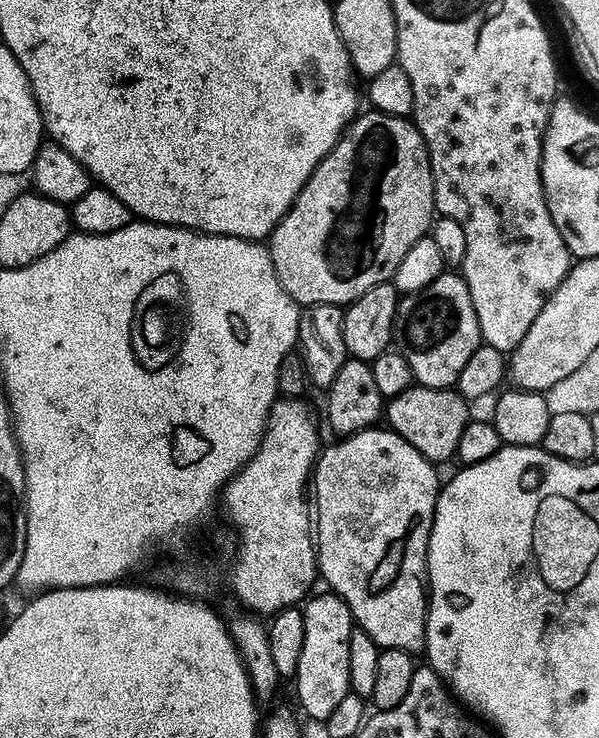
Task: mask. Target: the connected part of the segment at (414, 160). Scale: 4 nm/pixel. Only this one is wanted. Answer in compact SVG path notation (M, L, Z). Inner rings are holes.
M368 110L368 113L357 115L352 123L344 130L344 135L340 141L333 146L322 158L322 162L310 174L306 186L296 196L296 200L290 206L290 210L285 216L276 223L276 229L272 235L267 237L266 247L270 258L274 262L274 270L290 298L295 300L301 306L311 306L314 304L339 304L347 306L354 303L366 290L370 290L379 284L387 284L395 277L398 266L402 258L410 249L422 239L429 235L430 229L434 223L434 213L436 212L436 203L434 202L434 178L432 177L432 163L428 157L428 147L422 138L422 134L416 128L411 119L403 116L391 116L385 112Z

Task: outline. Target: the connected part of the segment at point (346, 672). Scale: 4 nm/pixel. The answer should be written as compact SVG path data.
M324 590L321 596L313 595L302 604L304 613L304 637L302 658L298 658L296 675L296 696L304 712L312 720L332 716L344 699L349 699L350 689L350 638L354 631L352 611L346 602L331 590Z

